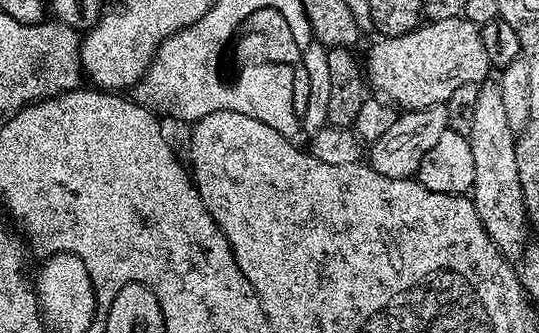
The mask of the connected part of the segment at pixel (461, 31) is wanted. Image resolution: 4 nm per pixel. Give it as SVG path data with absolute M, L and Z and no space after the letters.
M458 16L442 22L430 21L426 25L418 25L403 36L381 38L369 52L373 60L373 82L382 90L378 91L400 107L410 110L444 104L451 92L455 92L455 88L472 82L484 83L488 79L485 77L491 74L487 48L483 48L480 29L474 22L469 22L464 16Z

